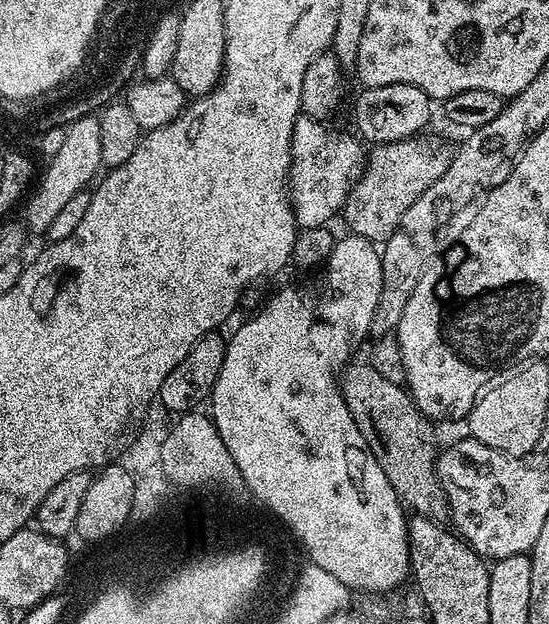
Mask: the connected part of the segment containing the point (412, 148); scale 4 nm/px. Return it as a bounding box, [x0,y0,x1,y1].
[343,137,454,245]

